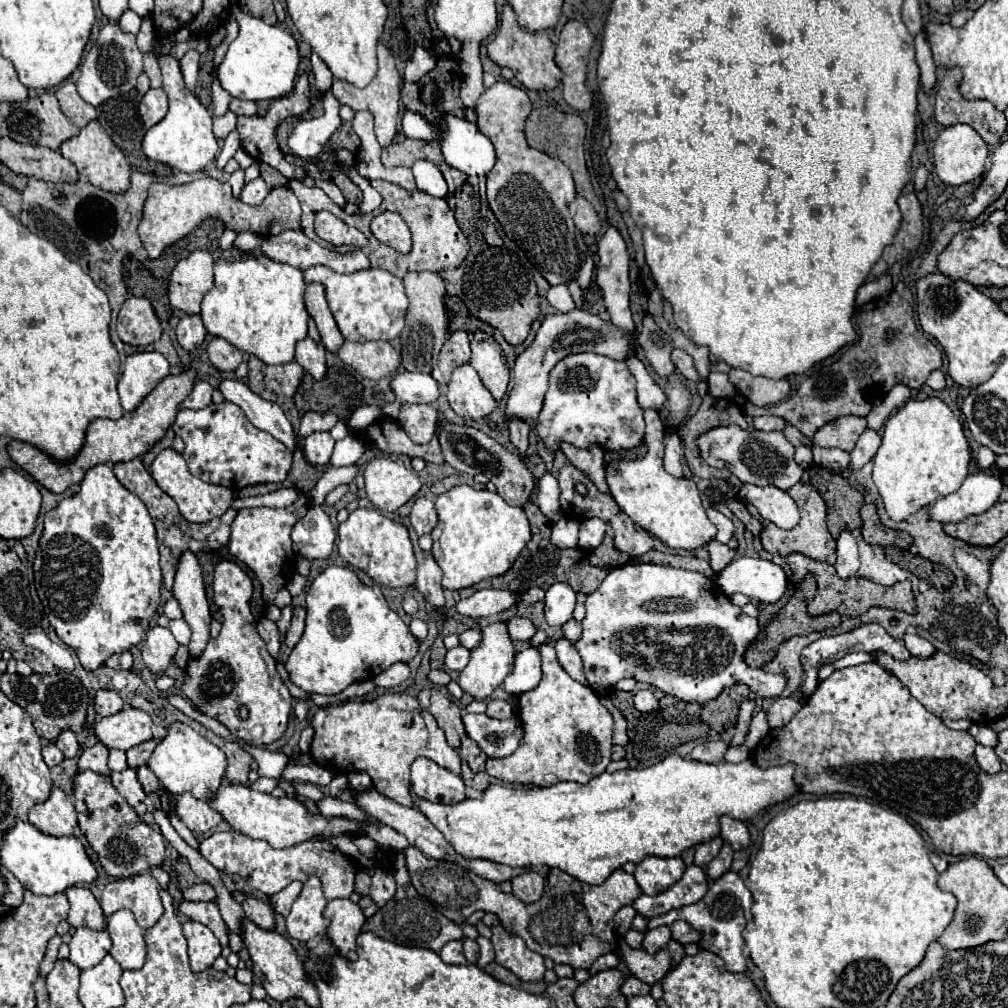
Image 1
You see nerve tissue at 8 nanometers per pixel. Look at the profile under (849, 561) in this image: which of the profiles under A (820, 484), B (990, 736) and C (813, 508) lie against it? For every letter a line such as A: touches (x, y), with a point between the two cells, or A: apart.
A: touches (846, 529)
B: apart
C: touches (836, 551)

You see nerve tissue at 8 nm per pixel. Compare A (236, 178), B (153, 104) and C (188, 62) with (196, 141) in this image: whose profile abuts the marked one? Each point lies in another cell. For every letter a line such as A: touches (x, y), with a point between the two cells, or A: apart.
A: apart
B: touches (165, 112)
C: touches (183, 79)

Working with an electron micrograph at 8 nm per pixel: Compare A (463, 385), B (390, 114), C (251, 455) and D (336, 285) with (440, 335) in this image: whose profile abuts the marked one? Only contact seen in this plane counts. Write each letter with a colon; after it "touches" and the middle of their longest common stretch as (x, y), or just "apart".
A: apart
B: apart
C: apart
D: touches (407, 307)

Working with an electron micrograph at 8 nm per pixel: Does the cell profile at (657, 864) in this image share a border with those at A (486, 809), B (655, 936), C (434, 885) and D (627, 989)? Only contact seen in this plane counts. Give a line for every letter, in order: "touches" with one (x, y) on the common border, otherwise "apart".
A: touches (658, 856)
B: apart
C: touches (637, 883)
D: apart

